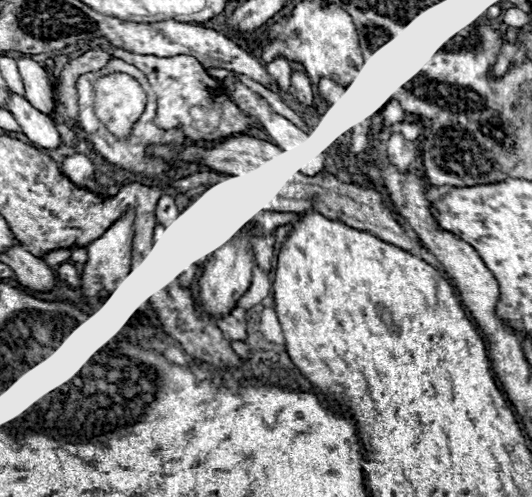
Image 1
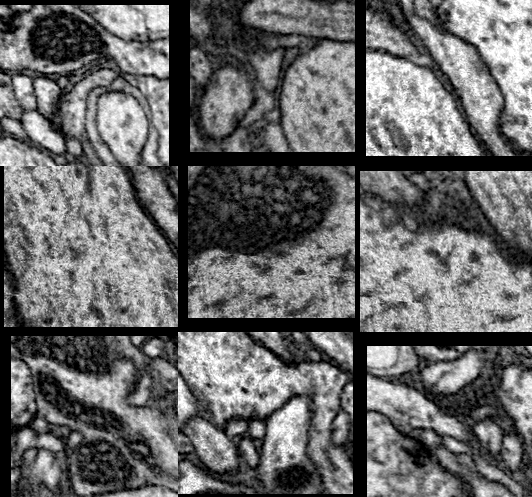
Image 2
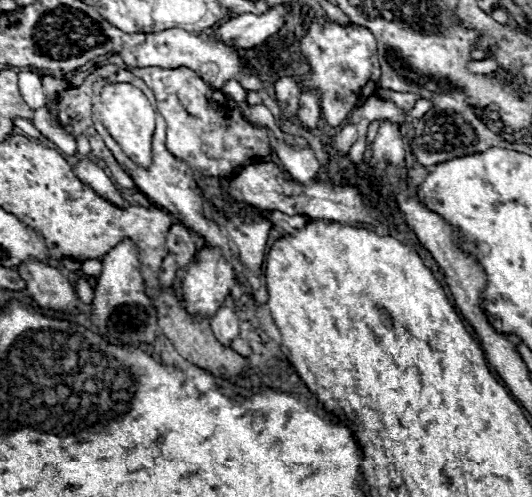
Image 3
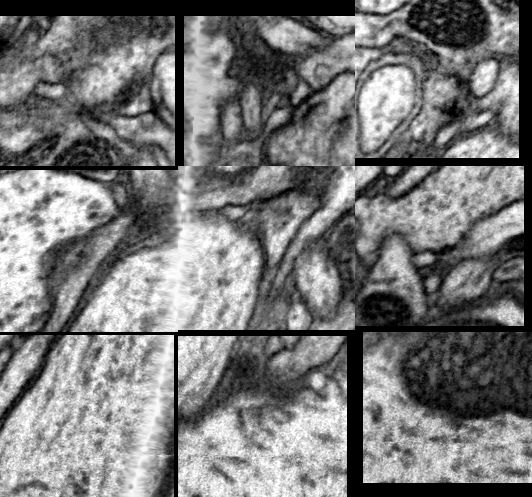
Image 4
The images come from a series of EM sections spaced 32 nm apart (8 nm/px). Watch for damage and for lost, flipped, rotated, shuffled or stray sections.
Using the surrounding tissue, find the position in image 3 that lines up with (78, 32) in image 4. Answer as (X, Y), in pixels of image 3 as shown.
(452, 12)

